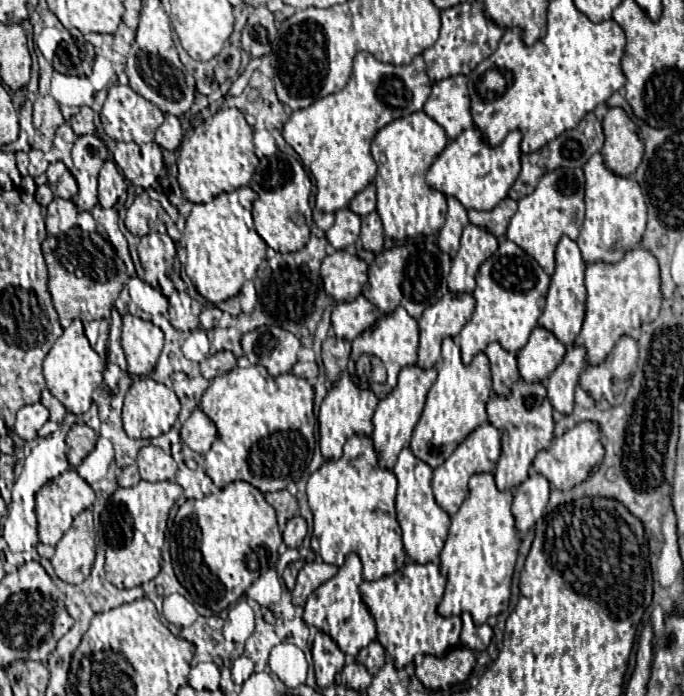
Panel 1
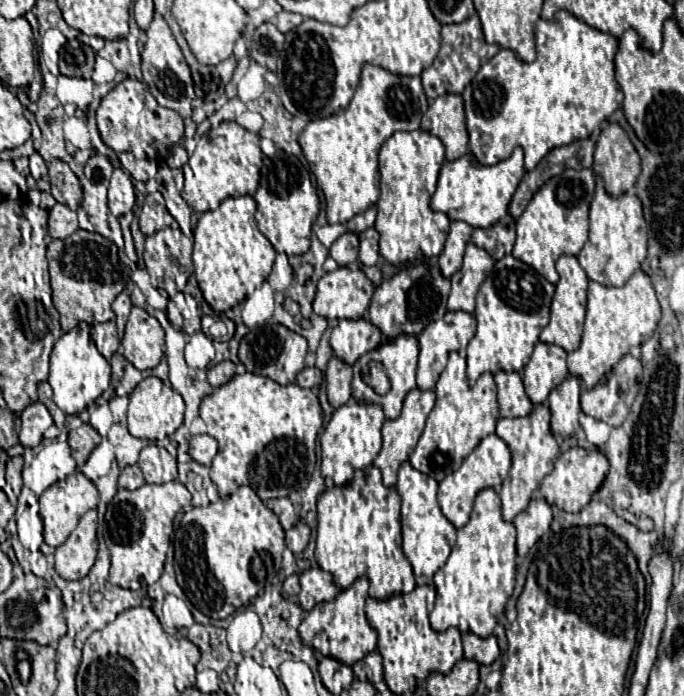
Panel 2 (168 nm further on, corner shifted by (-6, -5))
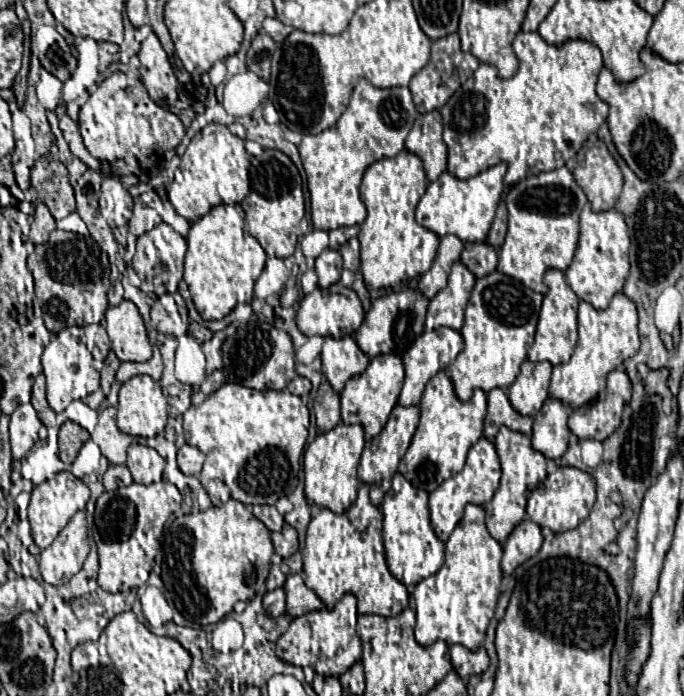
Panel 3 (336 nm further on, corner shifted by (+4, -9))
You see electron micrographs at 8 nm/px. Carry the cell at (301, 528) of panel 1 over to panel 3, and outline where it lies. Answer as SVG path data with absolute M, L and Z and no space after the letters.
M285 525L279 533L273 533L271 539L273 539L273 545L275 545L275 553L279 553L283 559L291 557L299 549L297 531L291 525Z

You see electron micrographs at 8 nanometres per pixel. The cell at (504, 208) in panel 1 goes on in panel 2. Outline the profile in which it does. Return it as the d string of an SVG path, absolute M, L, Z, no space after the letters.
M507 215L499 223L495 223L489 229L475 229L471 241L485 249L495 261L503 255L509 255L515 243L515 221Z

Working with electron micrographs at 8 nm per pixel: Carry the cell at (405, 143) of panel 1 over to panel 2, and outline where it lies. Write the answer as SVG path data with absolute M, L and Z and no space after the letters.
M421 129L409 133L399 131L381 147L381 195L377 201L375 229L379 233L379 255L389 265L401 265L407 261L415 261L417 257L437 257L443 251L449 217L445 213L435 213L429 207L443 161L443 143Z

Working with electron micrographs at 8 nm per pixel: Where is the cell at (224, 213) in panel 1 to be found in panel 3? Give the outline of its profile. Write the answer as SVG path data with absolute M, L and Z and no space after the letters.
M217 205L205 217L191 223L187 245L183 280L189 285L197 313L205 321L225 317L239 303L251 303L253 285L265 267L267 255L259 241L245 231L241 205Z

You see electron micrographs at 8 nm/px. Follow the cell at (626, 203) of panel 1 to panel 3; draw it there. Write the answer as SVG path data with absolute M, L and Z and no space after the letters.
M587 203L581 211L579 221L579 245L573 263L565 271L569 287L579 299L591 303L597 309L605 309L615 293L619 293L629 275L629 233L623 213L609 209L595 213Z

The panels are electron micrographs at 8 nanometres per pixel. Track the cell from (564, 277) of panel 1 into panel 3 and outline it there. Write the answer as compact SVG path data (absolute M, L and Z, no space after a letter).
M549 269L545 273L543 281L549 287L549 291L543 299L535 341L529 349L529 359L531 361L549 361L551 365L557 365L557 363L565 363L573 355L573 349L577 343L577 305L579 305L579 299L573 293L573 289L569 287L563 271Z

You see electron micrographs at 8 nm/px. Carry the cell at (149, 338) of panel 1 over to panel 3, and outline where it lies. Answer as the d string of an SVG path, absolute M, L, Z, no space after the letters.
M121 301L121 305L111 307L105 313L105 321L113 351L119 361L145 363L151 359L151 345L145 323L131 301Z

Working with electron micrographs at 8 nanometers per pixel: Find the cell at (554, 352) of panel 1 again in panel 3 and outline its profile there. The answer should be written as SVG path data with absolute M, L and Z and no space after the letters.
M525 361L521 373L509 385L509 401L521 415L535 415L543 401L549 397L551 363L549 361Z

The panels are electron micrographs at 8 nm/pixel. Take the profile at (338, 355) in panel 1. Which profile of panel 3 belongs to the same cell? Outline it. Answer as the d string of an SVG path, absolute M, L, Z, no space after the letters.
M327 379L321 381L315 397L315 417L321 431L329 431L341 421L341 397Z

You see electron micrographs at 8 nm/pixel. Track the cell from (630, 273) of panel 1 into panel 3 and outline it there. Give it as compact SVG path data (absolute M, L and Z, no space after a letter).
M617 293L609 307L603 311L597 311L591 303L581 301L579 303L579 341L575 347L575 353L571 355L569 363L555 365L549 393L555 399L561 399L567 405L581 407L589 401L593 401L603 389L605 389L605 377L611 369L617 369L625 359L635 355L641 347L639 343L639 315L637 305L625 295Z

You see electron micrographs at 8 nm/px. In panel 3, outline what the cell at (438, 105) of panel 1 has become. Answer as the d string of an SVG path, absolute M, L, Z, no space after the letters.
M437 109L415 119L413 129L405 141L405 149L423 159L429 181L437 179L437 175L447 169L447 145L443 141L443 123Z

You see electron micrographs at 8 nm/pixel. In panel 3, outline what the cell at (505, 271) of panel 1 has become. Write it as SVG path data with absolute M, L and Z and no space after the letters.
M493 271L477 279L465 309L465 323L461 327L465 347L449 369L455 393L461 401L467 401L475 389L507 389L513 383L519 375L521 363L527 359L527 349L533 343L541 301L541 293L535 293L501 271Z

